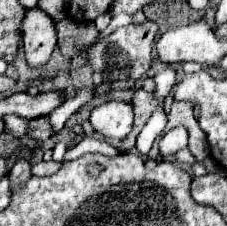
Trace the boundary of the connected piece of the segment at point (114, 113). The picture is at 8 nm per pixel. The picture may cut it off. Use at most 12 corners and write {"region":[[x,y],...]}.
{"region":[[109,100],[91,110],[91,126],[105,138],[131,132],[133,108]]}

